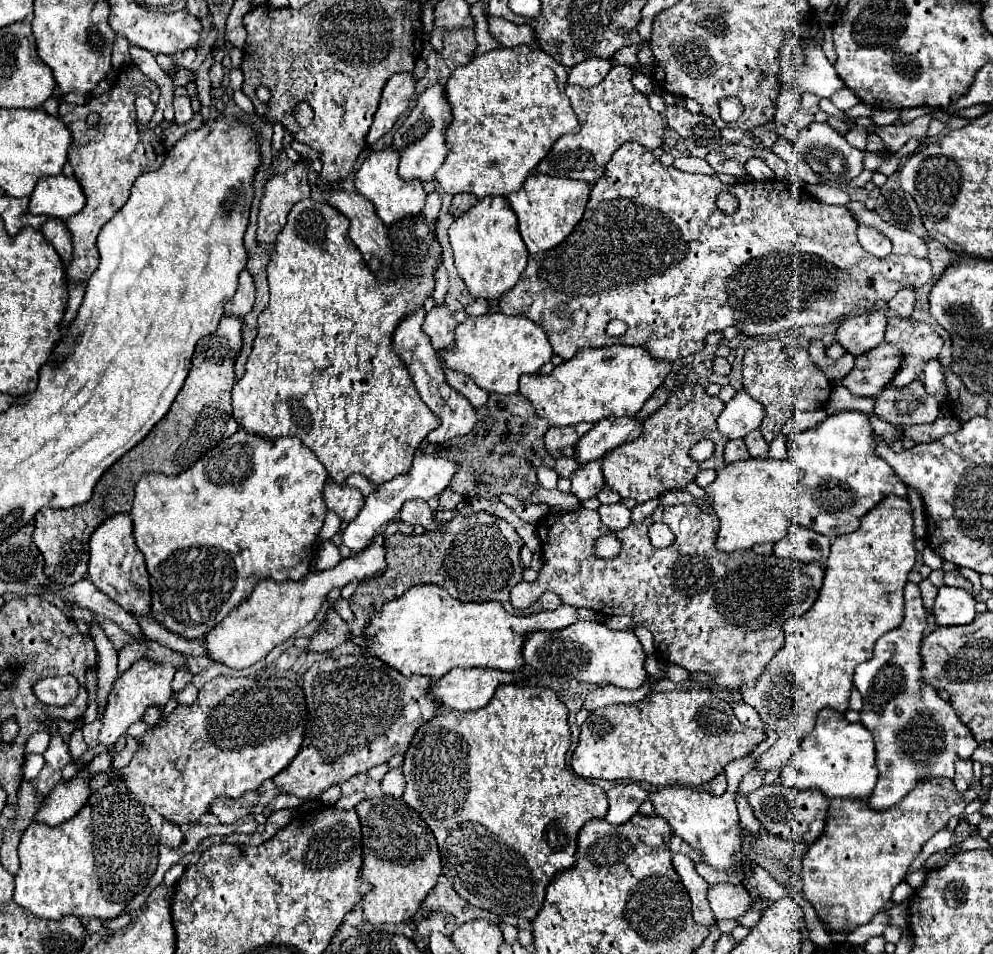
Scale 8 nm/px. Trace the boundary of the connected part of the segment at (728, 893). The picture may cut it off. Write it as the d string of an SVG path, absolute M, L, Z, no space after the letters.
M731 884L709 886L707 900L715 914L715 920L735 920L751 908L751 898L745 888Z

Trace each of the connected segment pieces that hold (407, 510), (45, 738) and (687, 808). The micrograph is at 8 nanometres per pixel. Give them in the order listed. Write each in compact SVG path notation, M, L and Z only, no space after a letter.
M411 500L411 502L403 504L399 516L405 524L421 524L421 526L427 526L429 530L437 530L437 522L433 520L433 512L429 510L429 506L425 502Z
M47 730L35 732L25 744L25 752L27 754L31 754L31 752L43 754L47 750L47 746L49 746L49 740L51 740L51 735L47 733Z
M731 780L723 796L715 796L705 790L691 790L691 788L663 788L661 792L649 794L649 800L653 802L657 816L665 818L671 824L673 832L681 836L695 852L699 852L709 866L721 872L737 872L735 854L741 850L743 844L739 816L735 808L737 786L739 784Z

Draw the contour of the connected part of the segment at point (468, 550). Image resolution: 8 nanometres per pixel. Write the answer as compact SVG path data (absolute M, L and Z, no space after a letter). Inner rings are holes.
M455 512L453 520L443 524L443 532L425 532L421 536L395 532L385 538L387 548L387 572L379 578L369 578L357 586L353 596L349 598L351 610L355 612L355 622L345 624L335 610L327 614L327 630L317 632L309 638L309 648L313 652L331 652L339 648L343 642L349 642L355 636L363 634L367 620L371 620L373 610L379 612L385 602L399 598L405 590L417 584L437 584L445 588L453 598L463 602L485 602L497 600L509 614L531 614L541 610L559 608L561 600L555 594L543 594L531 608L525 612L515 610L509 600L511 588L523 578L523 564L519 558L519 550L523 546L517 530L503 518L491 516L485 512L463 516Z

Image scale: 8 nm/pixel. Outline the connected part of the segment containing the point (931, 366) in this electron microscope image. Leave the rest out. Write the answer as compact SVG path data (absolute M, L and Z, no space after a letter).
M935 358L935 360L929 360L925 370L923 370L923 384L925 388L935 394L935 398L943 404L945 402L945 396L947 396L947 388L945 388L945 374L943 374L943 366L941 362Z

